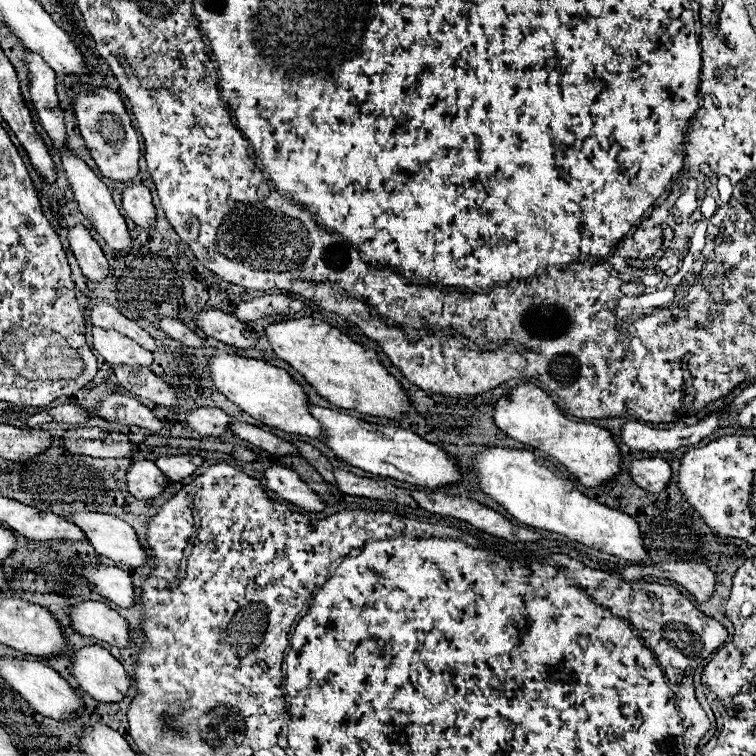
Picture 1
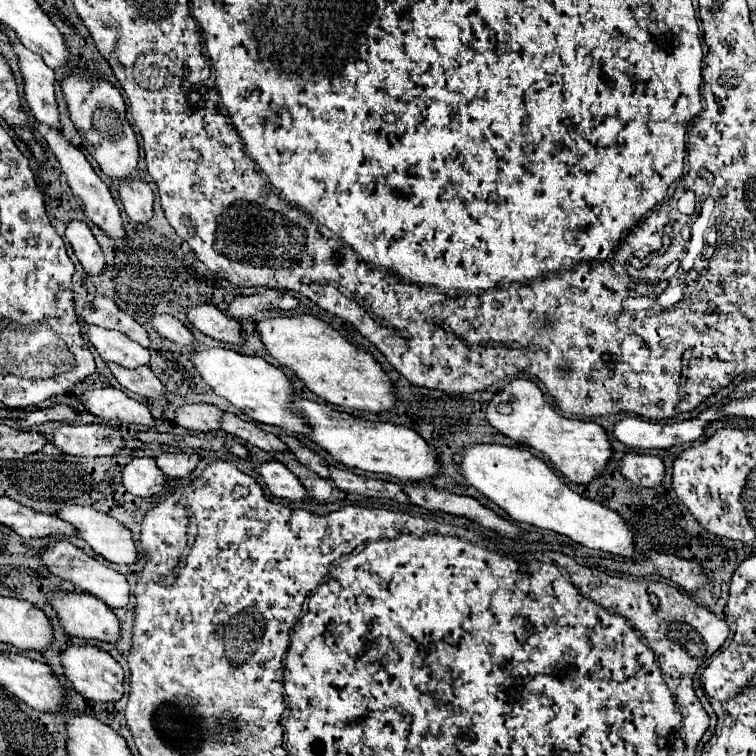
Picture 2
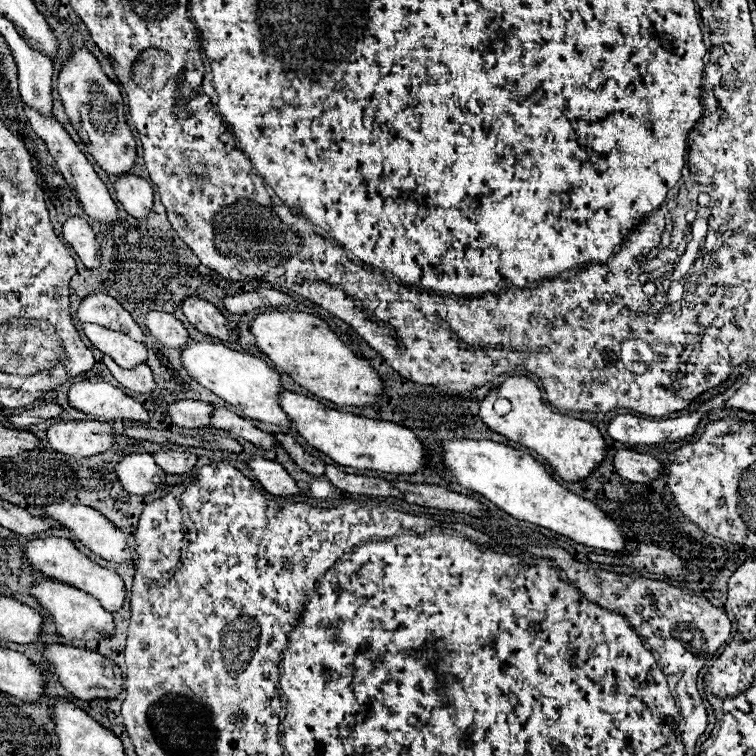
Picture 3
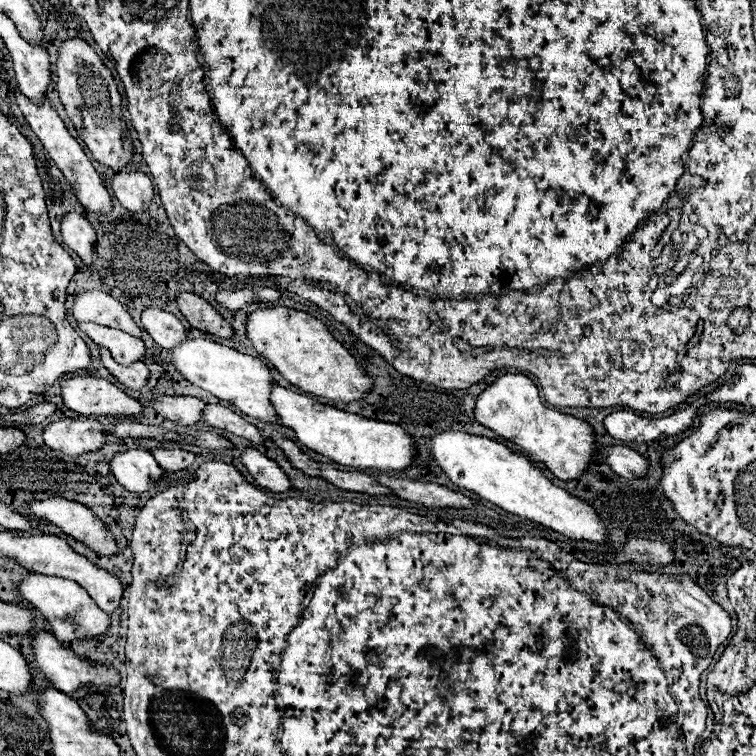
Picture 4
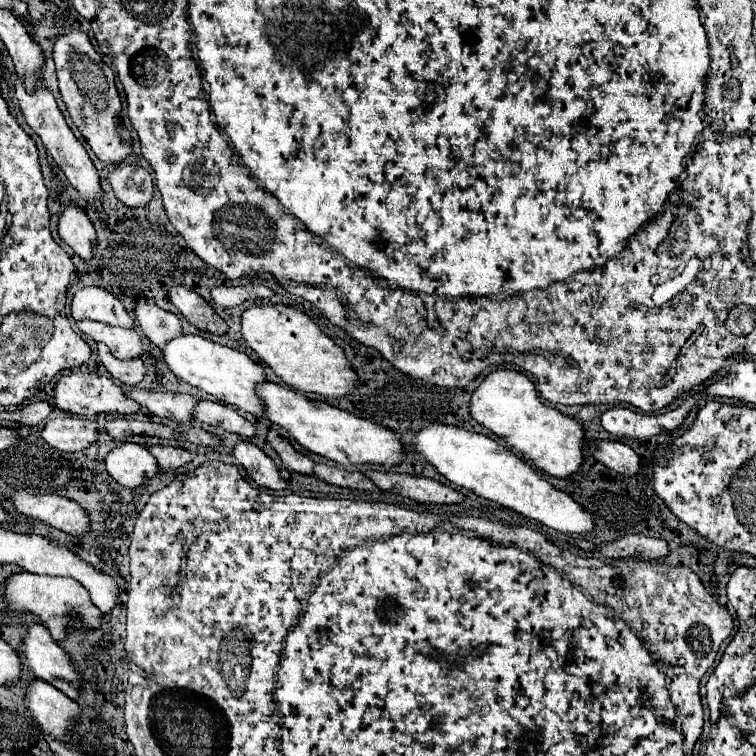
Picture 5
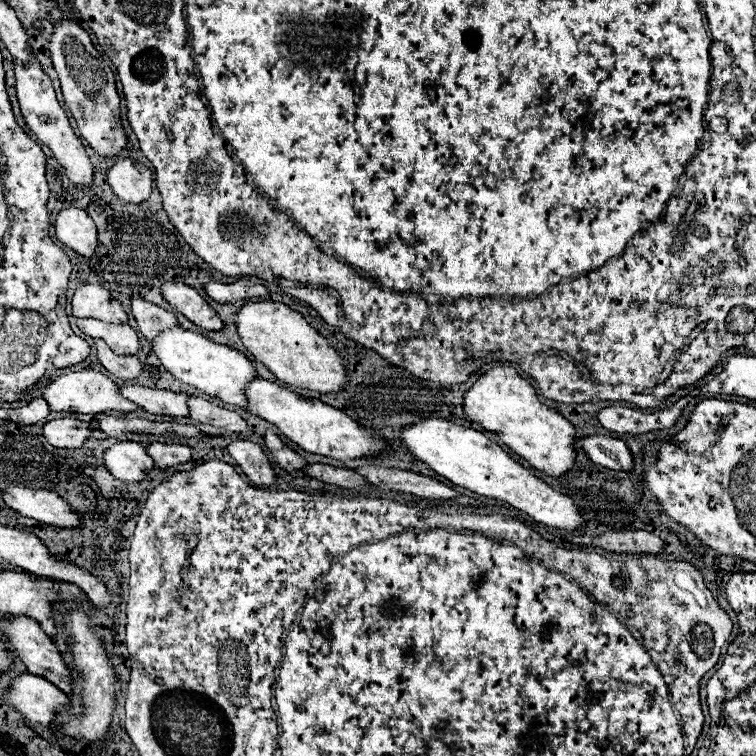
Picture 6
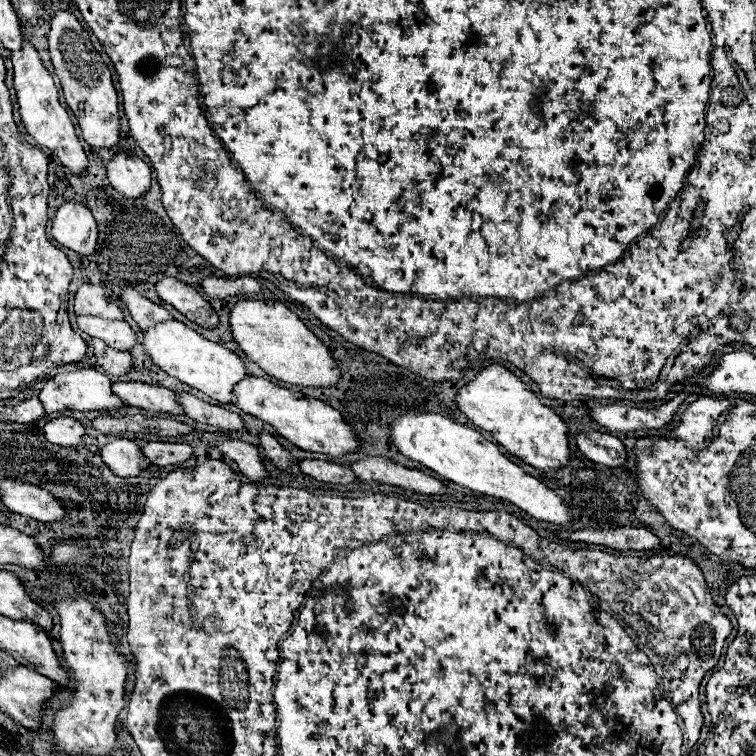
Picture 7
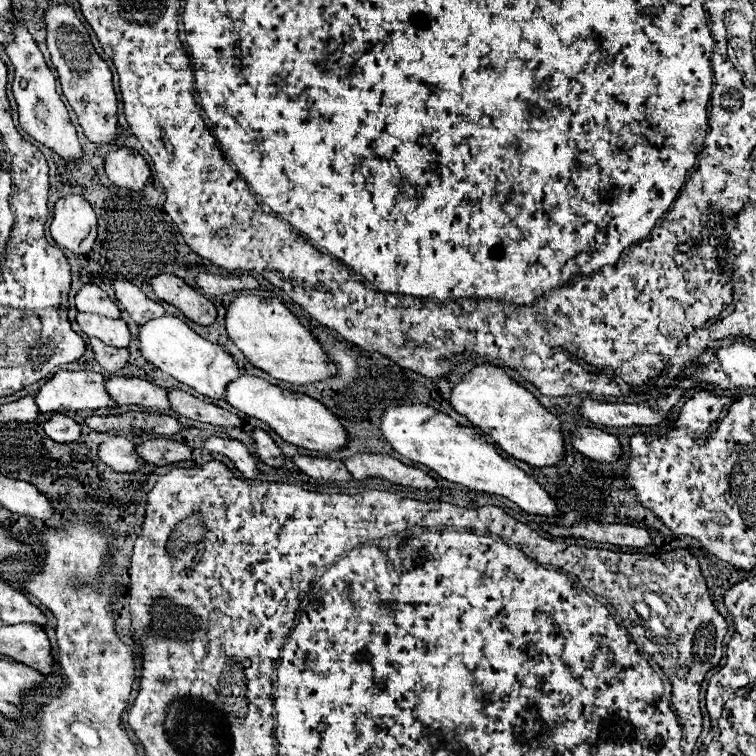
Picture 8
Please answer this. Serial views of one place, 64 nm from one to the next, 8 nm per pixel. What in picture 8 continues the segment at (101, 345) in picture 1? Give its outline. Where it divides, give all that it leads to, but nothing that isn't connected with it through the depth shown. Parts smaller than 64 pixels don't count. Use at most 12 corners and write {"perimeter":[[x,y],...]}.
{"perimeter":[[78,312],[88,336],[114,348],[128,348],[130,332],[122,318]]}

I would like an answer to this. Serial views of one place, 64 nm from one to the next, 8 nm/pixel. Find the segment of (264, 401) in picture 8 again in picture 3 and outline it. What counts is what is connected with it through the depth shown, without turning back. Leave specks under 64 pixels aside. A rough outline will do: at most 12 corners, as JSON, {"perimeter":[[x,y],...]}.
{"perimeter":[[282,390],[298,434],[336,464],[414,474],[422,442]]}

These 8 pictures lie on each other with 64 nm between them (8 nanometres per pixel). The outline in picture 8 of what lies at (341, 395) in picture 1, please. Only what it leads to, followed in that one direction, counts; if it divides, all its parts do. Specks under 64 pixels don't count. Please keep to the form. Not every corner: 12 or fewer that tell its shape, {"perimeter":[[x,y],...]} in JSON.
{"perimeter":[[238,296],[226,332],[260,370],[290,384],[336,374],[278,300]]}

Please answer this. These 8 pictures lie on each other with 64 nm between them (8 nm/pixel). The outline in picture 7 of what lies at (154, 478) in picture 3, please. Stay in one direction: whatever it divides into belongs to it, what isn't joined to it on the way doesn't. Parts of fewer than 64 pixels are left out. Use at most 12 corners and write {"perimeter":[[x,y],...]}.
{"perimeter":[[128,438],[102,446],[116,476],[140,476],[150,460]]}

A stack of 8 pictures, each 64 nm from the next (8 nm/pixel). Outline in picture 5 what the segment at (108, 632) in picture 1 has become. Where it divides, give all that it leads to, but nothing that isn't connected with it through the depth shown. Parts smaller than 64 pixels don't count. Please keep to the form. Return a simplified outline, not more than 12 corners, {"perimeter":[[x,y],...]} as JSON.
{"perimeter":[[12,574],[8,610],[36,614],[54,640],[100,628],[102,612],[70,578]]}

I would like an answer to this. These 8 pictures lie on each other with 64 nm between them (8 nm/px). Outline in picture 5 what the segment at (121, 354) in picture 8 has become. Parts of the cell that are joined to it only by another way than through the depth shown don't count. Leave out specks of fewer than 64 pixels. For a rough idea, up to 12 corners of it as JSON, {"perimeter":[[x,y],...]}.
{"perimeter":[[98,342],[104,368],[124,384],[136,386],[146,368],[140,358],[118,360]]}

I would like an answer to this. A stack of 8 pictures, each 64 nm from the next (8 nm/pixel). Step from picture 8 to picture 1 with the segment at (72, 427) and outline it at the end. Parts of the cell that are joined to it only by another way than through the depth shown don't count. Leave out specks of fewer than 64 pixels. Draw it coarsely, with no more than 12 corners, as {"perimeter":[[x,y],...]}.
{"perimeter":[[98,426],[64,430],[70,454],[124,458],[132,452],[126,434]]}

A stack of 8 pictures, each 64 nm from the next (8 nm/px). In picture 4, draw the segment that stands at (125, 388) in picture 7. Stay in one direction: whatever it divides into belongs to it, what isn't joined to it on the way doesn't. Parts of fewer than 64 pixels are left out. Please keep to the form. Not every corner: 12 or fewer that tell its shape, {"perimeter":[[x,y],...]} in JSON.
{"perimeter":[[158,396],[150,406],[180,426],[200,422],[194,396]]}

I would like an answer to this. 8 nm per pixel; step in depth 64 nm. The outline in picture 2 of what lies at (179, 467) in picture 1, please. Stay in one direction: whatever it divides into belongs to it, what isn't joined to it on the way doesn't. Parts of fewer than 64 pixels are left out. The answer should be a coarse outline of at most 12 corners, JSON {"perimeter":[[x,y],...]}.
{"perimeter":[[198,454],[156,456],[158,468],[170,478],[186,478],[200,462]]}

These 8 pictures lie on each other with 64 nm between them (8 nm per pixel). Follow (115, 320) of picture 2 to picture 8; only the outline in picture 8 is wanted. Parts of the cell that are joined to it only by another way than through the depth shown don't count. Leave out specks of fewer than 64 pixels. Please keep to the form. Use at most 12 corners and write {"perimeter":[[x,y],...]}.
{"perimeter":[[96,284],[76,294],[78,312],[120,316],[118,306]]}

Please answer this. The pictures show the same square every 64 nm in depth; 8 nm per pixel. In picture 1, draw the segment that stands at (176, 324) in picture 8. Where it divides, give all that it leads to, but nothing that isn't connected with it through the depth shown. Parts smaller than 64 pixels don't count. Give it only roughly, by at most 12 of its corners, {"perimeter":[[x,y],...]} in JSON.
{"perimeter":[[218,352],[216,390],[266,426],[322,436],[286,370]]}

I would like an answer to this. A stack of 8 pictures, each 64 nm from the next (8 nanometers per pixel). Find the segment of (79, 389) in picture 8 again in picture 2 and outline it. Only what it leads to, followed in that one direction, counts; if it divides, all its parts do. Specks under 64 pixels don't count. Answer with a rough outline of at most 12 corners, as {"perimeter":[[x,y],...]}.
{"perimeter":[[112,386],[84,390],[86,412],[100,418],[156,424],[146,404]]}

